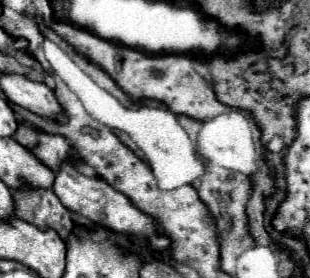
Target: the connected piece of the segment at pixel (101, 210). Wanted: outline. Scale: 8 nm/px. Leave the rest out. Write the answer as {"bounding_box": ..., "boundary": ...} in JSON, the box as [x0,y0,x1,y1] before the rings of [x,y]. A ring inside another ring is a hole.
{"bounding_box":[52,162,170,252],"boundary":[[[68,162],[60,164],[60,170],[56,172],[52,190],[70,212],[76,212],[78,216],[84,216],[84,218],[88,218],[90,222],[94,222],[94,224],[98,224],[102,228],[122,232],[122,234],[128,234],[128,236],[136,236],[136,238],[148,238],[150,246],[156,252],[164,252],[170,246],[170,240],[162,234],[162,228],[156,224],[156,220],[152,220],[150,216],[140,212],[134,204],[130,204],[130,200],[124,194],[114,190],[104,180],[84,176]]]}

